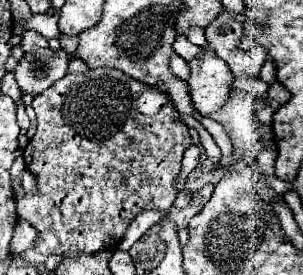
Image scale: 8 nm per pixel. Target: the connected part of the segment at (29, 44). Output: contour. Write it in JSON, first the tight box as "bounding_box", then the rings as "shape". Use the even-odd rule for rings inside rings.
{"bounding_box":[21,31,49,55],"shape":[[[25,31],[23,39],[21,39],[23,55],[27,55],[29,51],[35,51],[35,49],[41,49],[41,47],[49,47],[47,39],[43,35],[39,35],[37,31]]]}

